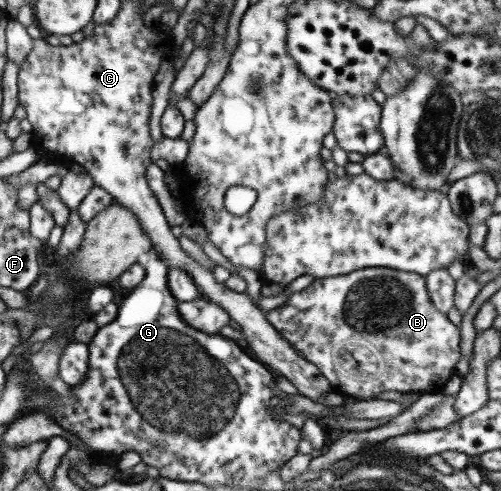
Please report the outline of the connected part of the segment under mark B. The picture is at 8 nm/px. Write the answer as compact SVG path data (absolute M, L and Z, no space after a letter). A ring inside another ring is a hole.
M372 267L352 271L351 273L316 278L307 288L291 294L284 304L266 312L266 318L271 325L304 357L319 368L322 375L327 378L333 391L337 391L345 396L353 396L357 399L371 399L383 391L400 391L403 394L409 392L435 393L441 392L442 387L451 379L458 375L455 364L459 361L460 352L460 329L455 326L447 315L441 313L430 300L428 289L426 288L425 276L418 273L402 272L401 270Z

